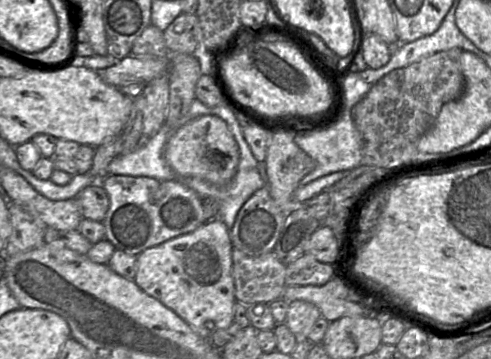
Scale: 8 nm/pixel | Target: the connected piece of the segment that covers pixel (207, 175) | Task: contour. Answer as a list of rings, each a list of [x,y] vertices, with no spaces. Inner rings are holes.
[[[203,115],[176,131],[165,146],[164,157],[168,165],[181,176],[225,185],[237,172],[240,153],[226,122],[215,115]]]

